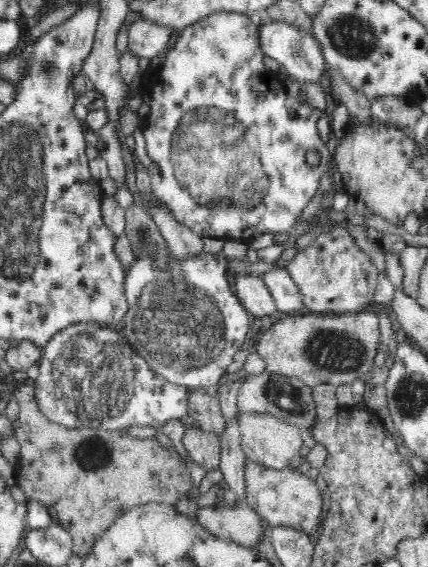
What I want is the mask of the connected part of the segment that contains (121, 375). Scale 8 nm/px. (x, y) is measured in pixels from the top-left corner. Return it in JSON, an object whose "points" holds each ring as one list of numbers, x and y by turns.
{"points":[[81,322,75,326,69,326,62,329,59,333,52,335,51,339,46,341,41,361,38,363,39,377,35,381,34,402,37,403,39,411,47,420,61,425,65,429,75,430,77,428,103,428,108,431,126,431,130,427,153,427,160,429,167,421,171,419,180,419,188,411,188,399,190,390,184,386,175,385,161,378,157,373,151,370,147,361,133,353,133,347,122,337,122,333,113,329,110,325,100,325,93,322]]}

